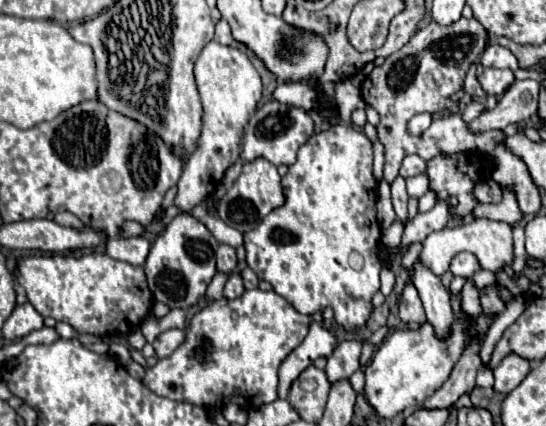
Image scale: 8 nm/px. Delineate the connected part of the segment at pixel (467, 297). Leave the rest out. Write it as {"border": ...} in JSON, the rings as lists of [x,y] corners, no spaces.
{"border":[[[472,278],[466,280],[466,284],[462,286],[460,294],[458,294],[458,304],[460,304],[460,310],[470,316],[470,318],[478,318],[484,310],[482,310],[482,304],[480,304],[480,294],[482,290],[474,286]]]}

